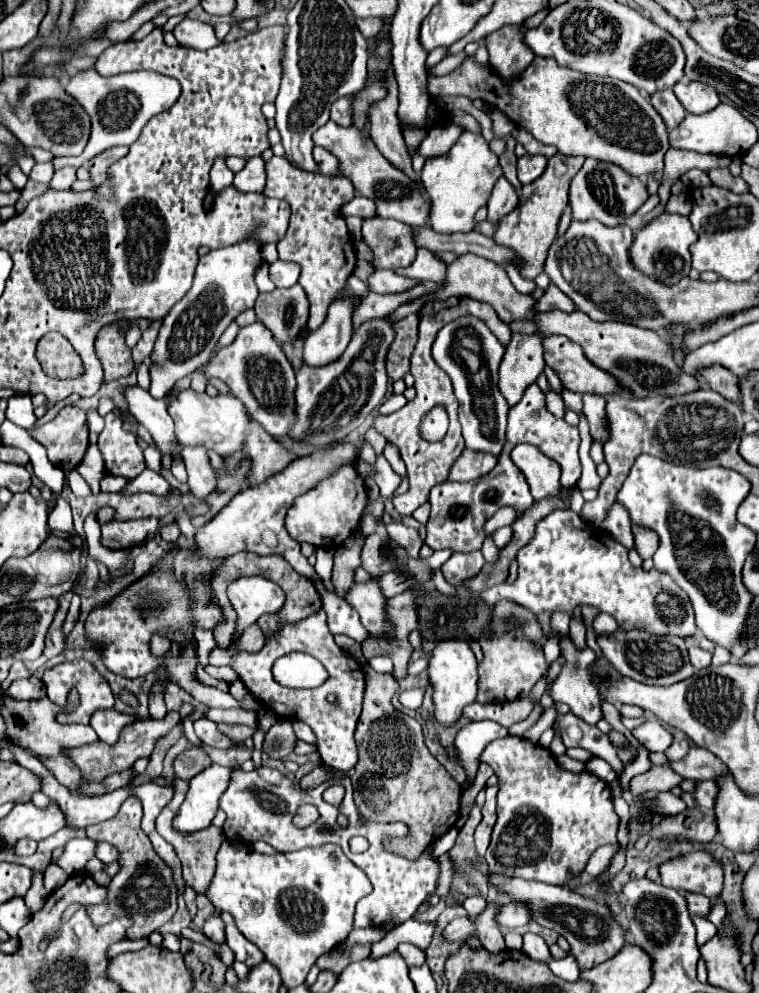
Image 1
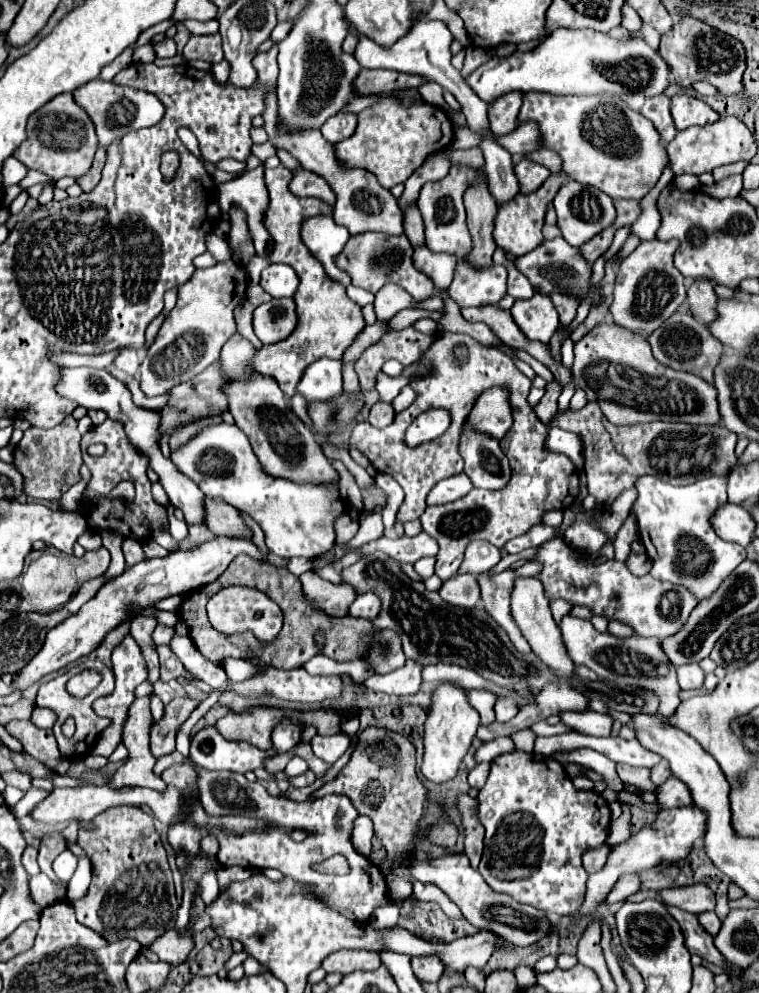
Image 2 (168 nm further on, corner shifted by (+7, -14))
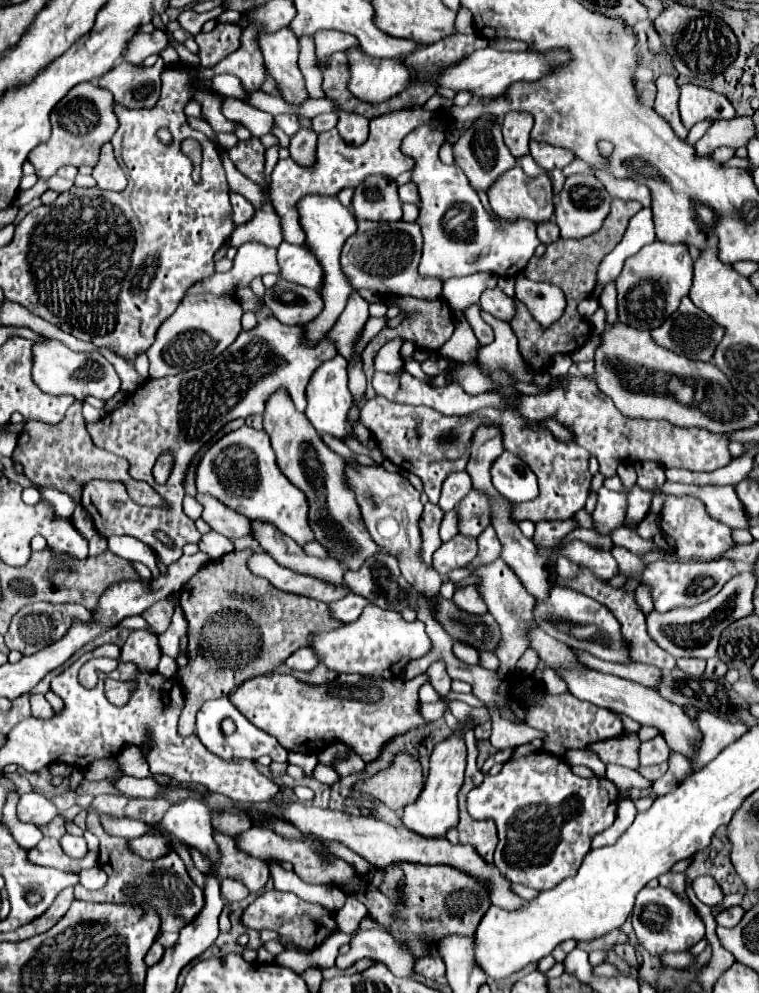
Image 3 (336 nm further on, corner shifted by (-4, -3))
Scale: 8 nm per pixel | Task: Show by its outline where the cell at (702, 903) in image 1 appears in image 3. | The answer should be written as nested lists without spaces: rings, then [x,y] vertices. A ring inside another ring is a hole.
[[[731,906],[725,910],[715,912],[715,920],[719,926],[735,926],[743,916],[743,908],[741,906]]]

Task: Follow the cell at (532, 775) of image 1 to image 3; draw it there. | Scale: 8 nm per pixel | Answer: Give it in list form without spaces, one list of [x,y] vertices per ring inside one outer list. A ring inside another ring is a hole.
[[[539,750],[517,760],[503,764],[497,776],[485,776],[485,780],[467,794],[467,812],[473,818],[493,818],[499,832],[499,844],[493,864],[513,884],[523,884],[535,890],[555,888],[561,880],[577,874],[585,854],[591,850],[591,840],[609,828],[617,812],[619,790],[607,778],[579,778],[563,756]]]

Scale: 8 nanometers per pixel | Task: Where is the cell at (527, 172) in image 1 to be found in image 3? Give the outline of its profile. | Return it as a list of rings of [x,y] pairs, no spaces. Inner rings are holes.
[[[535,140],[529,142],[529,152],[533,160],[547,172],[561,170],[575,158],[575,154],[567,148],[559,148],[559,146],[551,146],[545,142],[535,142]]]

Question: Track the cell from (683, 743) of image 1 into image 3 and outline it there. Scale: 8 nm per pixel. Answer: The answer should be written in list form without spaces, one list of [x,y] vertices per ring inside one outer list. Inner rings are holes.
[[[659,764],[659,766],[641,766],[639,772],[649,778],[649,780],[657,780],[667,772],[667,764]]]

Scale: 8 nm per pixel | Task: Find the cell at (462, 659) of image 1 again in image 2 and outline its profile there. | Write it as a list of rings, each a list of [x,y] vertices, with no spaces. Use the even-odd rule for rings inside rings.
[[[442,683],[432,697],[430,713],[424,723],[424,727],[426,727],[424,761],[422,761],[420,773],[432,783],[444,783],[448,779],[454,779],[464,755],[468,753],[468,749],[472,745],[478,725],[480,725],[480,715],[470,707],[468,697],[464,695],[462,687],[452,685],[452,683]]]

